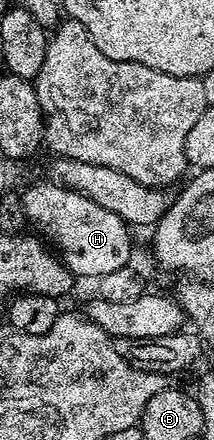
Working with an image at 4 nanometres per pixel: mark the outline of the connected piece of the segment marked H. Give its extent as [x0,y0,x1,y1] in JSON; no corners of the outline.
[20,182,133,281]

